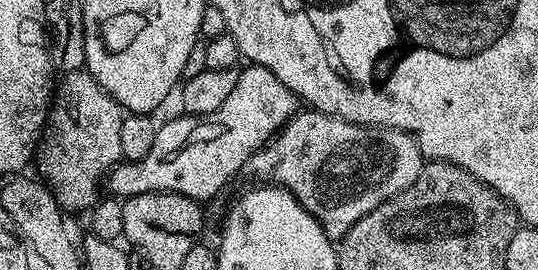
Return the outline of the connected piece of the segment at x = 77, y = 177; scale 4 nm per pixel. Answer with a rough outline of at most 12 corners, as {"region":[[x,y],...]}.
{"region":[[88,69],[61,74],[35,151],[62,211],[122,161],[126,111]]}

